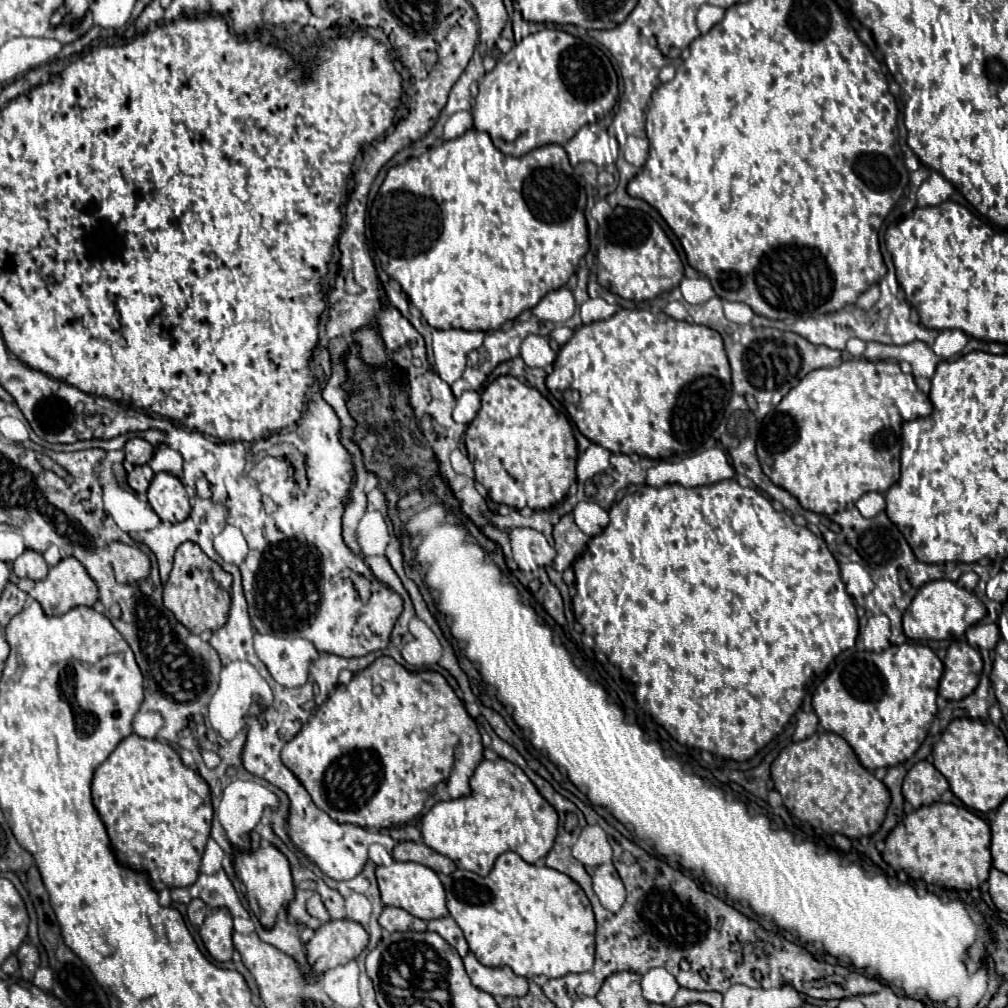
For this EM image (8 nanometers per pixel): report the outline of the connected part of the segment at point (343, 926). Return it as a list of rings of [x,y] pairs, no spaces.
[[[331,920],[315,930],[315,936],[307,942],[307,964],[321,976],[335,966],[355,960],[365,950],[367,942],[369,936],[361,924],[351,920]]]

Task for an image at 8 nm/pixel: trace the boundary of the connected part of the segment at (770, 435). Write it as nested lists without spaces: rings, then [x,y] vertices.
[[[847,360],[837,368],[813,370],[791,388],[779,406],[763,420],[757,440],[757,456],[771,482],[791,492],[805,510],[833,514],[849,502],[859,500],[865,492],[885,494],[887,488],[899,480],[901,424],[903,420],[929,416],[931,410],[929,396],[917,388],[911,374],[901,372],[897,362]]]

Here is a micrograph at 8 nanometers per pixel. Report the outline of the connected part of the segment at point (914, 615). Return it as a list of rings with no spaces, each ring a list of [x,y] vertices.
[[[931,580],[919,588],[903,614],[903,632],[911,640],[945,640],[949,636],[961,636],[969,626],[981,622],[985,614],[985,604],[973,592],[957,586],[951,580]]]

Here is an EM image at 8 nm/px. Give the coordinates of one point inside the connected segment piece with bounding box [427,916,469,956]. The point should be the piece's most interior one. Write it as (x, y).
(446, 928)

